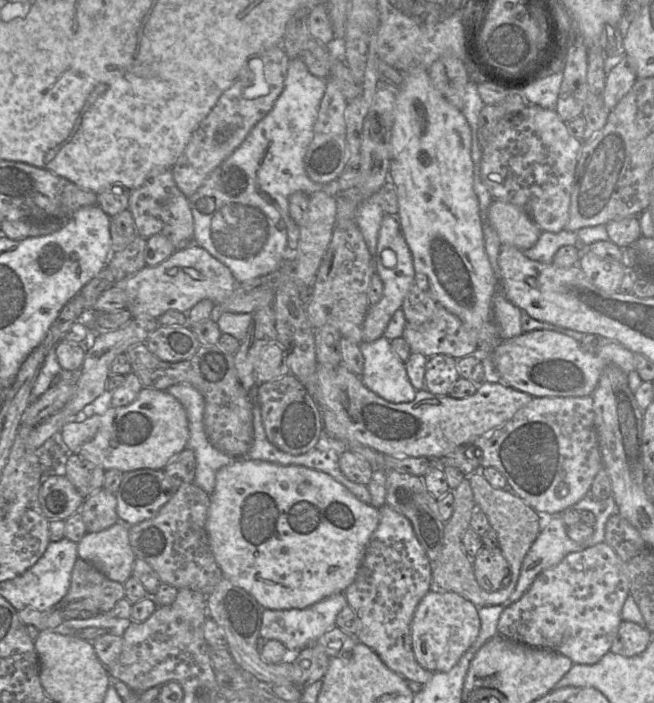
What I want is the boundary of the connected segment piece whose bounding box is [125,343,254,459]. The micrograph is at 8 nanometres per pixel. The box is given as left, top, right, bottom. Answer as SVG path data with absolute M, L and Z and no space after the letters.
M145 343L132 345L125 353L143 387L165 391L173 385L188 384L200 392L205 401L203 423L209 442L228 456L237 459L247 457L254 439L253 416L248 392L237 376L234 355L218 345L201 345L192 358L170 363L158 359Z

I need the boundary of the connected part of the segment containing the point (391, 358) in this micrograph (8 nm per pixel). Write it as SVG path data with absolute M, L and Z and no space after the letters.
M381 336L372 342L362 342L359 346L364 358L361 380L369 390L392 403L414 400L417 390L408 378L404 362L395 354L386 337Z

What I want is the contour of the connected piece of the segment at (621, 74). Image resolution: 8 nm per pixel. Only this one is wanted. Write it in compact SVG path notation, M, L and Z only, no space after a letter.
M626 55L606 74L603 92L604 106L610 112L628 93L637 79Z

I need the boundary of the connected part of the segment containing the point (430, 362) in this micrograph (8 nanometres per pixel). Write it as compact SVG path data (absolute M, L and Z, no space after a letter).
M445 354L428 358L425 369L426 390L436 395L449 395L450 387L459 379L457 360Z

